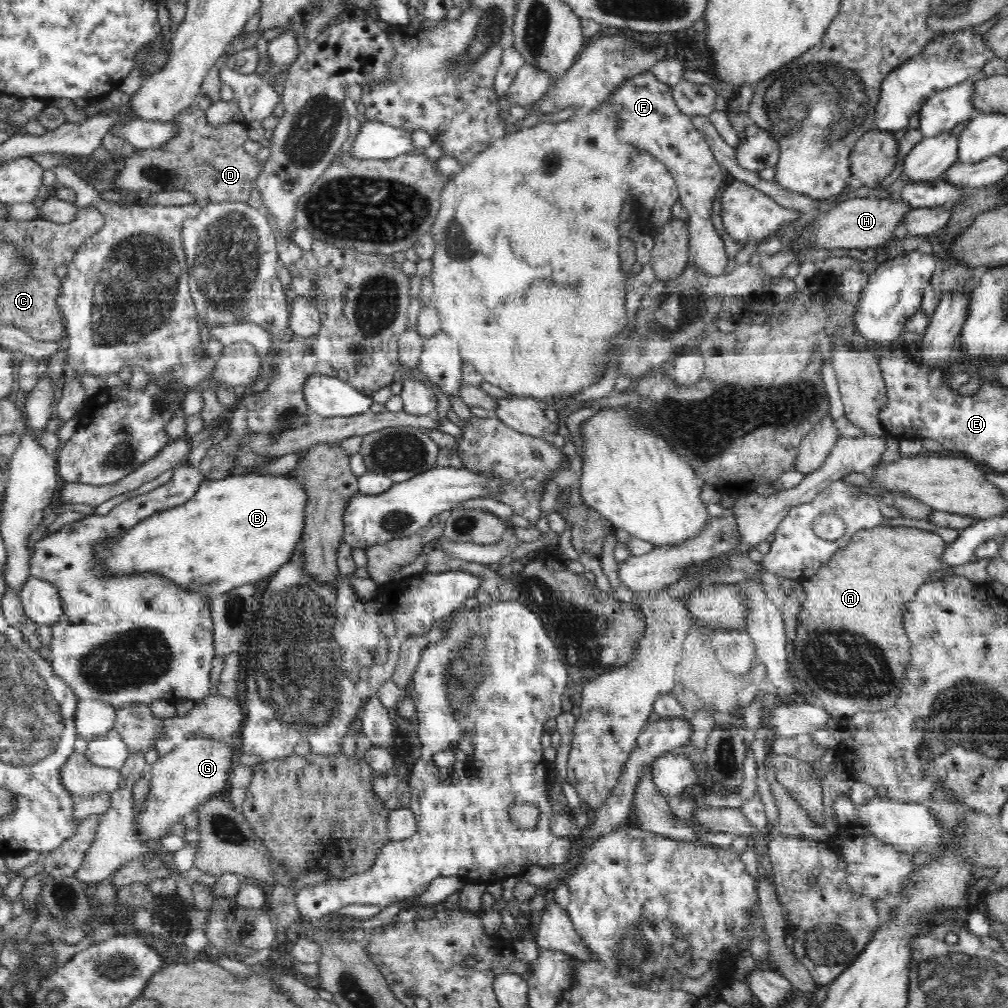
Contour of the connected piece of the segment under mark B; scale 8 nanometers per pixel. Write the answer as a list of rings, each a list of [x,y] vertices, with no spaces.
[[[246,474],[246,476],[234,475],[218,480],[205,478],[196,494],[189,501],[167,511],[159,512],[158,516],[152,515],[145,518],[142,524],[138,524],[138,528],[129,528],[130,534],[122,536],[122,540],[118,540],[118,544],[102,543],[102,548],[98,548],[98,560],[102,560],[102,564],[106,564],[106,568],[110,568],[110,572],[162,572],[162,577],[174,581],[174,584],[182,586],[182,589],[194,590],[194,593],[204,593],[212,601],[219,595],[226,595],[242,586],[258,583],[262,578],[274,575],[284,564],[292,560],[293,554],[300,546],[305,525],[306,501],[307,494],[304,492],[303,486],[292,478],[286,478],[286,475]]]

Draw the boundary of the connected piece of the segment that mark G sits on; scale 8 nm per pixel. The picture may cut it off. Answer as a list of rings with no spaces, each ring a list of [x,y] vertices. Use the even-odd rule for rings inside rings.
[[[195,733],[194,736],[188,736],[184,741],[182,741],[178,746],[175,746],[174,750],[168,753],[167,755],[164,755],[163,757],[158,758],[158,760],[153,764],[152,770],[151,770],[151,784],[152,787],[149,790],[148,798],[143,802],[142,808],[135,813],[135,819],[134,819],[134,837],[136,837],[136,841],[138,843],[148,843],[149,841],[154,841],[156,843],[161,843],[163,838],[166,836],[169,836],[169,830],[170,826],[174,824],[175,822],[179,822],[186,816],[186,814],[190,814],[190,812],[194,812],[194,808],[198,808],[198,805],[204,804],[212,796],[213,794],[216,794],[216,792],[220,792],[226,786],[226,782],[228,782],[232,766],[230,766],[230,762],[232,762],[232,756],[236,756],[236,752],[234,752],[234,748],[230,746],[230,742],[210,742],[210,740],[204,740],[204,737],[210,737],[205,736],[205,733]]]

